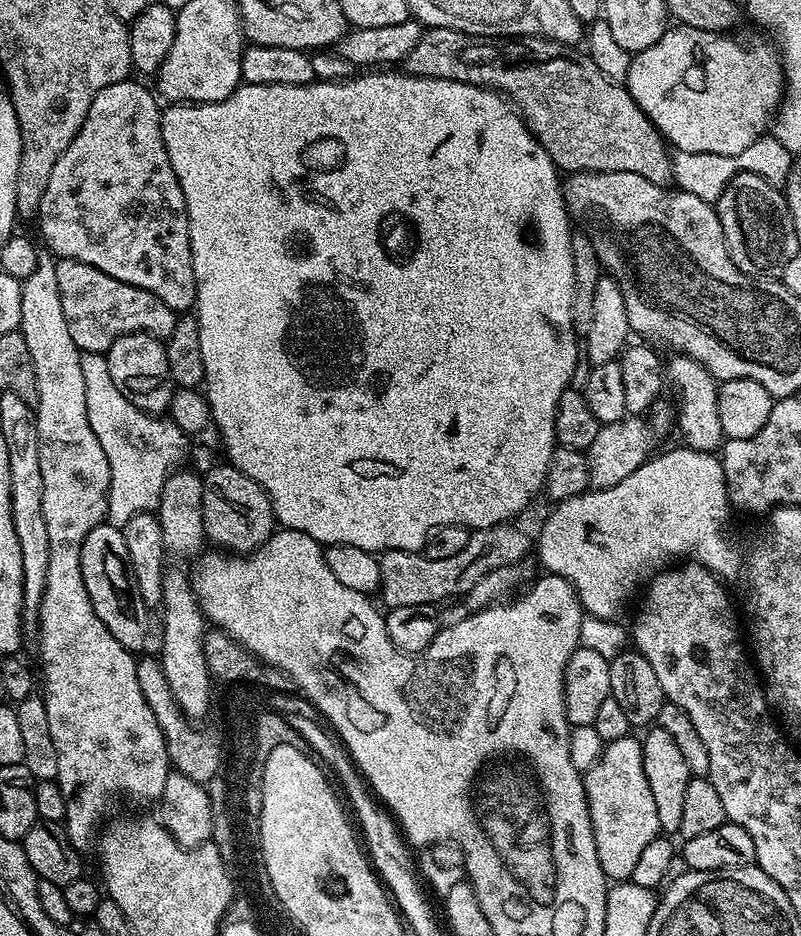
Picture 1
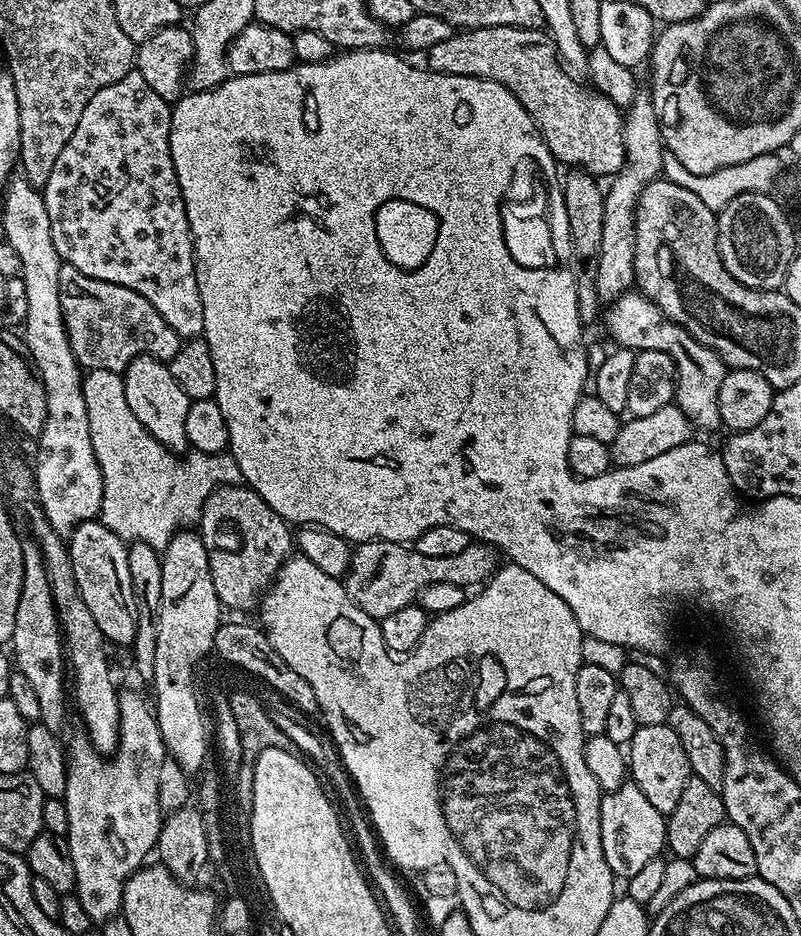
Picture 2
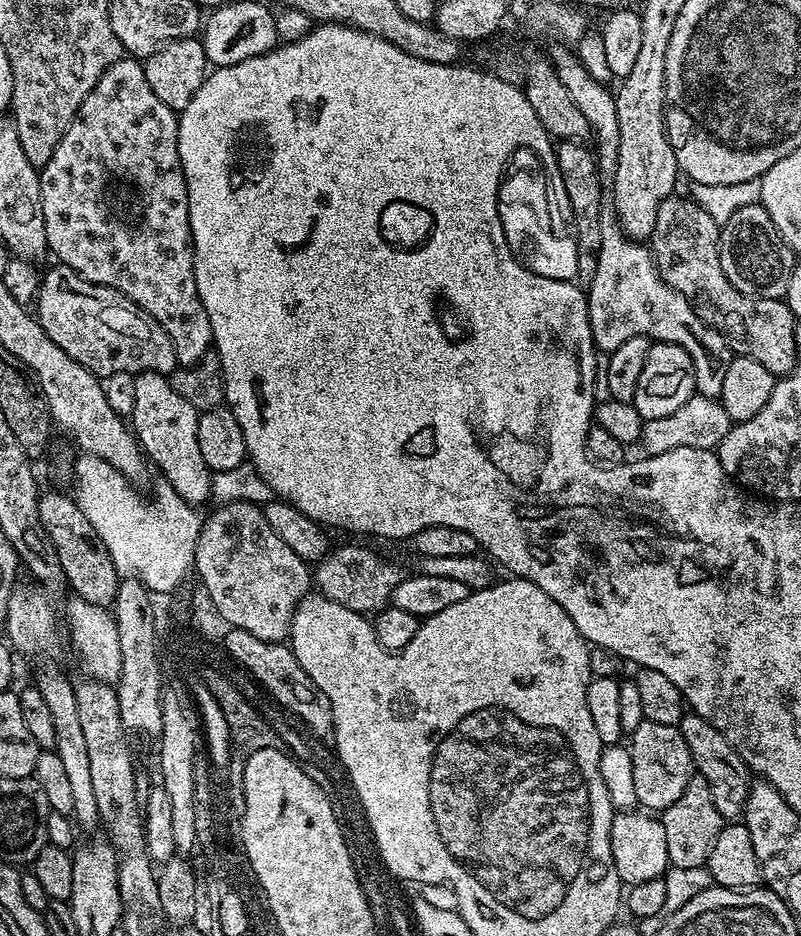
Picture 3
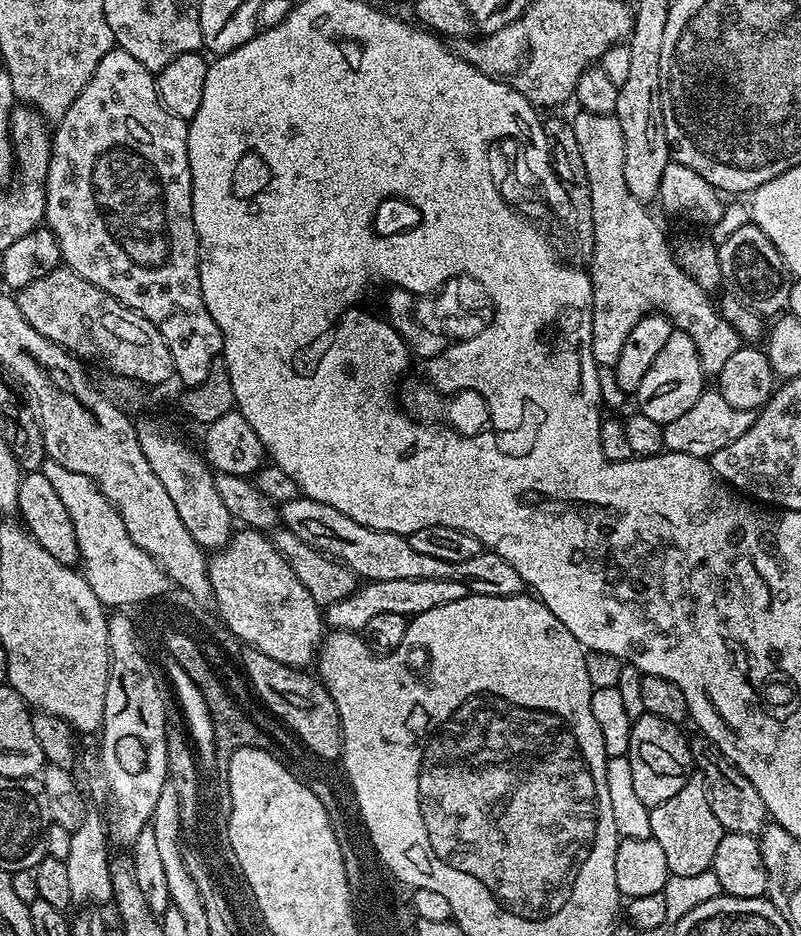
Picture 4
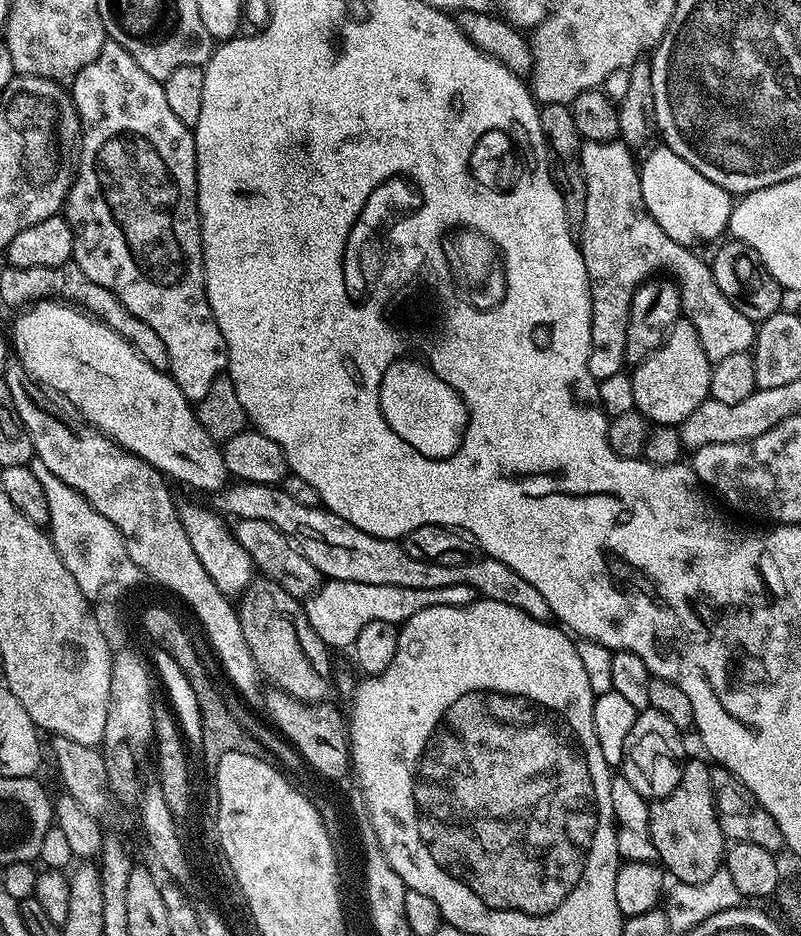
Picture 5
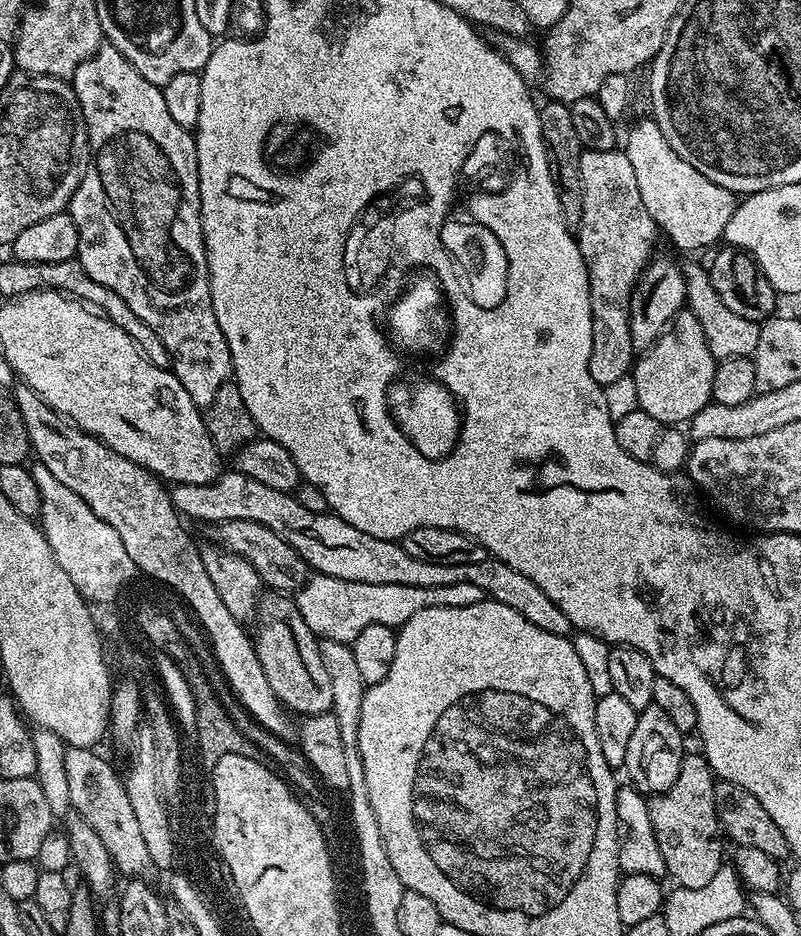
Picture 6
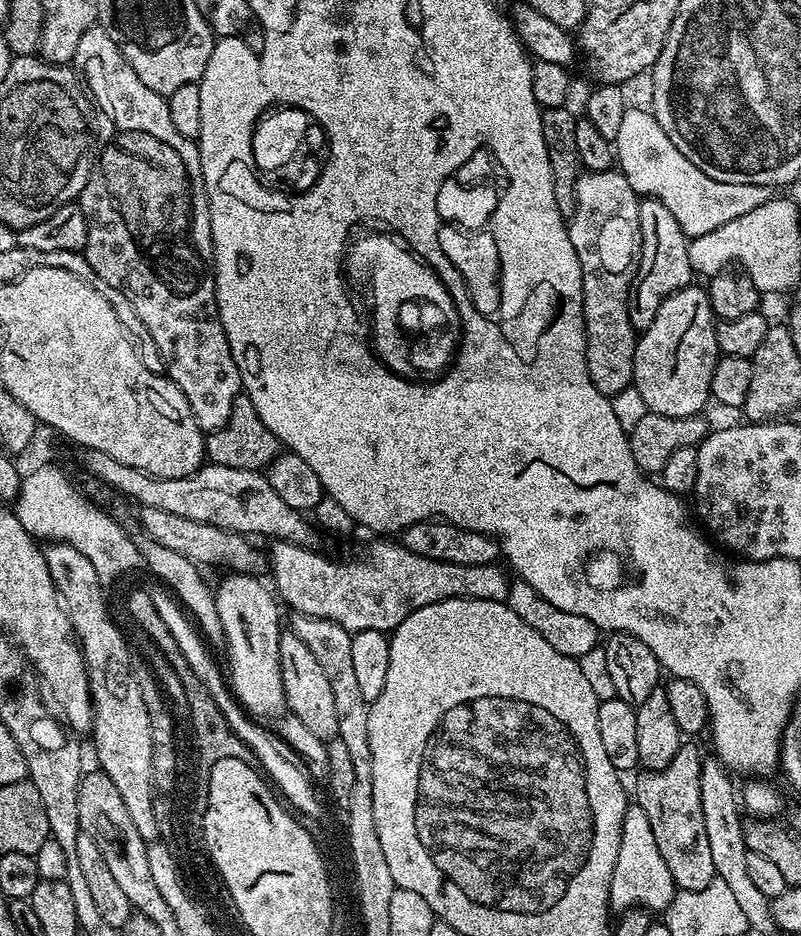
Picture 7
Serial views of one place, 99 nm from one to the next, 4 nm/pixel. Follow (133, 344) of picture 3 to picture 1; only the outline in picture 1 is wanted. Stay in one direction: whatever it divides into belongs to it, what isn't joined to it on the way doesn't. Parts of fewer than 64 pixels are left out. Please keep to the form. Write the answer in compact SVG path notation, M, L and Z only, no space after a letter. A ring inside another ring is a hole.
M56 260L58 274L58 294L62 298L62 314L66 314L66 326L70 326L70 338L80 348L81 353L107 353L119 336L131 332L149 332L151 336L166 338L174 330L177 313L172 311L162 298L142 290L138 286L130 286L126 282L118 282L118 278L110 278L102 274L94 266L86 266L86 262L77 260Z

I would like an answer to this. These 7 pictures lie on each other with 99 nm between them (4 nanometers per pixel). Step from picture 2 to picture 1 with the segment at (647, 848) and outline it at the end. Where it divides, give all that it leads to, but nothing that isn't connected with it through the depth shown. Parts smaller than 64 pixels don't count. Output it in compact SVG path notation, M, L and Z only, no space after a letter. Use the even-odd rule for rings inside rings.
M629 734L607 741L594 766L583 773L598 862L612 882L624 882L631 878L642 850L646 850L646 846L661 835L658 809L654 806L650 782L646 782L646 770L642 766L641 741L637 737L635 740L634 736Z

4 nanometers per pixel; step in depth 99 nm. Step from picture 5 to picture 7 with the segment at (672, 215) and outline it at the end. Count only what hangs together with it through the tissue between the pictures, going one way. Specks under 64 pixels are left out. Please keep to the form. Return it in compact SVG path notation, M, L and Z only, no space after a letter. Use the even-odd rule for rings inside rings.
M630 106L624 110L614 147L619 171L623 172L631 188L637 195L660 200L689 238L710 234L710 230L718 230L718 226L726 226L726 222L734 222L734 218L758 210L758 206L774 196L773 189L766 184L718 182L710 178L710 174L702 174L702 170L666 138L656 116L646 108Z

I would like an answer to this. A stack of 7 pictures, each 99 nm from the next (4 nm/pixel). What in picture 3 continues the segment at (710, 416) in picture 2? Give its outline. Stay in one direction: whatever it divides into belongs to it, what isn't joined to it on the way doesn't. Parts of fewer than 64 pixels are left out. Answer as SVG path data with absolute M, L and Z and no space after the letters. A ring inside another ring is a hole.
M606 206L600 212L598 266L592 283L587 285L586 295L588 297L588 317L590 318L592 343L601 353L607 354L618 350L618 346L632 336L647 336L653 342L677 344L682 346L682 350L686 350L686 354L690 354L690 362L694 362L697 393L713 398L718 398L722 394L726 370L730 370L730 362L734 355L731 346L728 345L721 332L711 328L696 313L691 300L678 294L678 290L674 290L660 277L660 271L656 268L656 259L652 257L651 247L645 246L641 241L631 240L624 233L623 228L620 227L620 221L616 219L616 210L611 206Z

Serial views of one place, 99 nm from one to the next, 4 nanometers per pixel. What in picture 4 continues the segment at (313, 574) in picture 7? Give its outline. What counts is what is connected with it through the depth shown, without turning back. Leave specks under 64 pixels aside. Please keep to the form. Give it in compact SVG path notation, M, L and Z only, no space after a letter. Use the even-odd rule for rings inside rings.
M450 578L373 580L357 587L352 595L327 605L326 624L329 629L337 632L359 633L366 626L366 622L370 622L370 618L378 614L402 614L411 618L426 610L434 610L434 606L446 606L446 602L458 602L458 598L466 598L469 594L467 586Z

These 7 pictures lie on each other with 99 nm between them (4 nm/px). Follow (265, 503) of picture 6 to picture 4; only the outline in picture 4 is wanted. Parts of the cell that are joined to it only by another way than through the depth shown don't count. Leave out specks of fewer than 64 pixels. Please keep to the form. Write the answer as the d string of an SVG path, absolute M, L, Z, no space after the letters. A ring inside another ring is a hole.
M301 498L279 505L279 510L283 527L298 534L298 538L314 546L314 550L325 552L330 559L346 565L357 577L368 582L394 578L450 578L467 586L471 595L490 598L519 596L526 588L518 570L514 570L506 558L498 558L498 554L487 550L480 551L478 558L469 558L466 562L442 562L415 551L407 536L370 530L362 526L362 522L354 522L354 518L346 518L342 510L326 506L326 502Z

